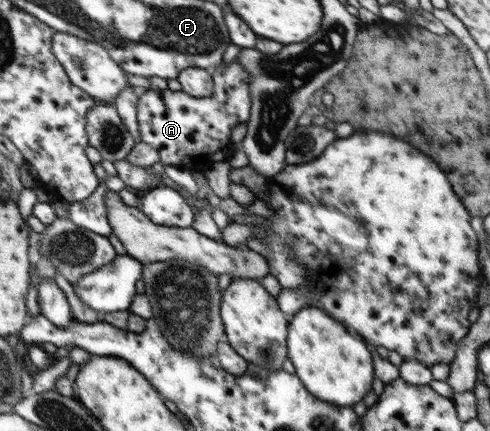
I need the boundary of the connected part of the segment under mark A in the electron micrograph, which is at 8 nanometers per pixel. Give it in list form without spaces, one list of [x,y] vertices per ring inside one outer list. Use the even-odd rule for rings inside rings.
[[[237,62],[229,65],[219,65],[211,69],[216,75],[214,90],[211,96],[195,98],[186,92],[165,90],[143,91],[138,97],[137,121],[141,141],[151,145],[160,152],[159,158],[163,165],[185,166],[190,170],[206,171],[215,166],[216,161],[228,162],[237,146],[232,141],[232,130],[250,118],[251,90],[248,85],[250,76]]]

